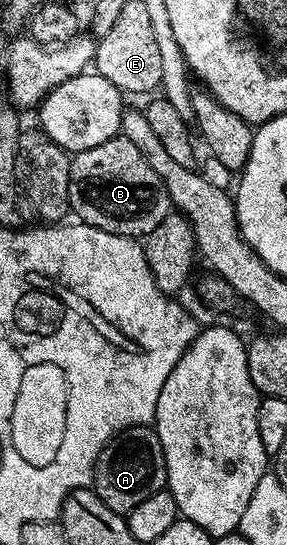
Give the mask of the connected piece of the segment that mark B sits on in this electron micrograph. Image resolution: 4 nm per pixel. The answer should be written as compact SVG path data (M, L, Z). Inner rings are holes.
M117 136L106 140L106 144L98 144L98 148L86 148L77 150L71 155L69 164L69 204L71 213L77 214L79 221L86 226L97 226L100 230L105 230L111 234L120 234L124 238L134 238L143 240L148 237L162 220L173 209L170 196L164 187L164 181L150 168L146 156L130 144L122 136Z

